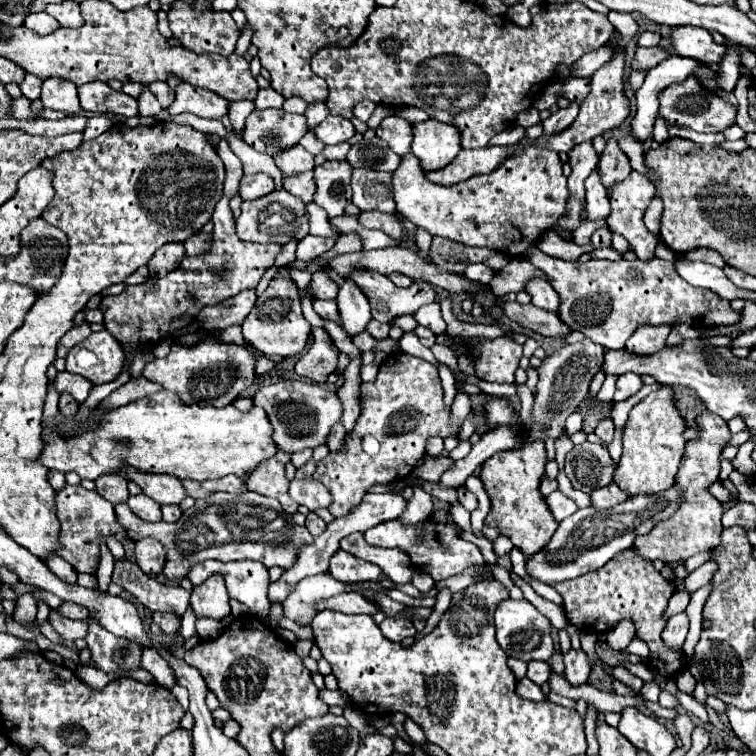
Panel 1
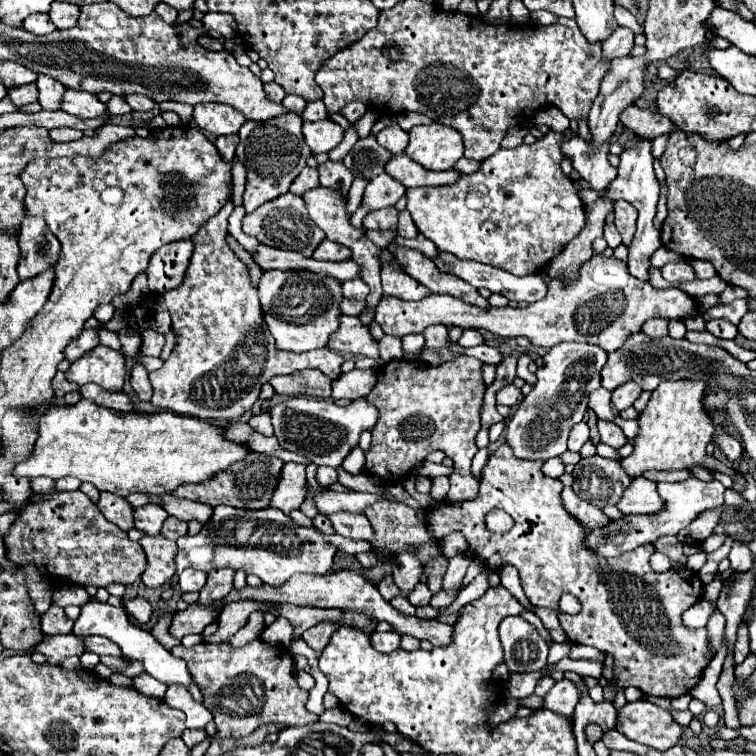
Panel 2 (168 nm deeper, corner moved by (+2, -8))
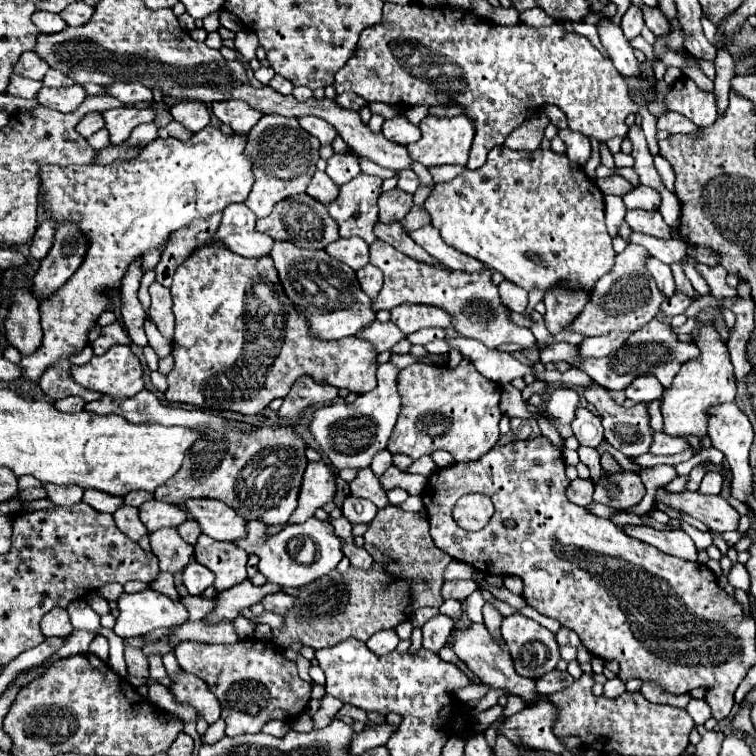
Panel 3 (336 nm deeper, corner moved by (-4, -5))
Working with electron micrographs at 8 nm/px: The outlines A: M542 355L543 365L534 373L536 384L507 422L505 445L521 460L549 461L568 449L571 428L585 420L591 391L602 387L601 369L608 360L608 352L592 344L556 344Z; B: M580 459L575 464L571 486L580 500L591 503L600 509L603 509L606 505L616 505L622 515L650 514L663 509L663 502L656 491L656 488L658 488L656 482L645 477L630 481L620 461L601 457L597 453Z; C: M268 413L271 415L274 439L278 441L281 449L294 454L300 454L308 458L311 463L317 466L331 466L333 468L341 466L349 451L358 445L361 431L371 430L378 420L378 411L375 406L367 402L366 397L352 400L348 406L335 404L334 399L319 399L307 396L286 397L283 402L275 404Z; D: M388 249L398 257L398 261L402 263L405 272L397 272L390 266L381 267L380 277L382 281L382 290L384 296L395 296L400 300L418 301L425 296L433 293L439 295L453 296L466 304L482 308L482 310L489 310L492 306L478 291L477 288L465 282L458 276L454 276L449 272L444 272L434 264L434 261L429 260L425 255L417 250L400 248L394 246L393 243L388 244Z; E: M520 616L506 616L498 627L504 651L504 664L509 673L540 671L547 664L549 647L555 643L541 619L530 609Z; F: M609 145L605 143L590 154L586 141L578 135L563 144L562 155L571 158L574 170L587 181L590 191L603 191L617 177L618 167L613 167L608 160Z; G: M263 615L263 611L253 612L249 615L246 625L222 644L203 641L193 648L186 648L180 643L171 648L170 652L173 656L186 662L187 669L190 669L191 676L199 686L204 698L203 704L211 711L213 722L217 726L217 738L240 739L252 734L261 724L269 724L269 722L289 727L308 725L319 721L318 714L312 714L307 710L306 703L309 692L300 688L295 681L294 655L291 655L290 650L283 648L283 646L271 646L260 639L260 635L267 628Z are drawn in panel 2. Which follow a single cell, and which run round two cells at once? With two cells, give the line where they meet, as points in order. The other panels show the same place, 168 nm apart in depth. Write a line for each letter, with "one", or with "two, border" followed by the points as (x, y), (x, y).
A: one
B: two, border (631, 481), (615, 502), (616, 504)
C: one
D: two, border (404, 272), (407, 272), (431, 292)
E: two, border (520, 616), (524, 617), (535, 628), (549, 646)
F: one
G: two, border (259, 638), (250, 640), (239, 647), (234, 647), (230, 643), (225, 642)

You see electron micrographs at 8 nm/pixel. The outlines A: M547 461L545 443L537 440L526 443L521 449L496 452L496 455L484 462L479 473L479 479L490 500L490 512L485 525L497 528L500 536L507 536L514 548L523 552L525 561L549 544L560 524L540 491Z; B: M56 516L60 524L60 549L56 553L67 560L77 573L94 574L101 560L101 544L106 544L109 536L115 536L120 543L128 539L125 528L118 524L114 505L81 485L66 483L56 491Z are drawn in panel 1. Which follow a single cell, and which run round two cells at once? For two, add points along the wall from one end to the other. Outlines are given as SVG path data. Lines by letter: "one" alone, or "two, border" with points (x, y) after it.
A: one
B: one

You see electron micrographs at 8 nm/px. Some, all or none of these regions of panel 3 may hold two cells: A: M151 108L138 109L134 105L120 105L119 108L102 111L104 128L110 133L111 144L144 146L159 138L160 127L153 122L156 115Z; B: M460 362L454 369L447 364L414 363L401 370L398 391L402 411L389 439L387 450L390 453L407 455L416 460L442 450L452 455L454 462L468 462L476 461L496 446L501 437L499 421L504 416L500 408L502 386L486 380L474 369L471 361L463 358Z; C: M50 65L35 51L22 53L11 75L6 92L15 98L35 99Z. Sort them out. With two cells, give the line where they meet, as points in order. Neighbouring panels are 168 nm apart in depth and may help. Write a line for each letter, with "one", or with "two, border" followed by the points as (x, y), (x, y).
A: two, border (152, 122), (139, 124), (124, 142)
B: one
C: two, border (14, 74), (24, 75), (42, 82)

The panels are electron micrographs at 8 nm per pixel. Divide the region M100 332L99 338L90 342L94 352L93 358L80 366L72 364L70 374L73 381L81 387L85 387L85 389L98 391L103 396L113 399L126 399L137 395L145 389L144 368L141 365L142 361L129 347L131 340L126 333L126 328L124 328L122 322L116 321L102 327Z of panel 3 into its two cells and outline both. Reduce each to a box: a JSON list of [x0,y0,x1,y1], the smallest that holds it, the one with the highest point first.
[[90,322,131,356],[70,344,145,399]]

